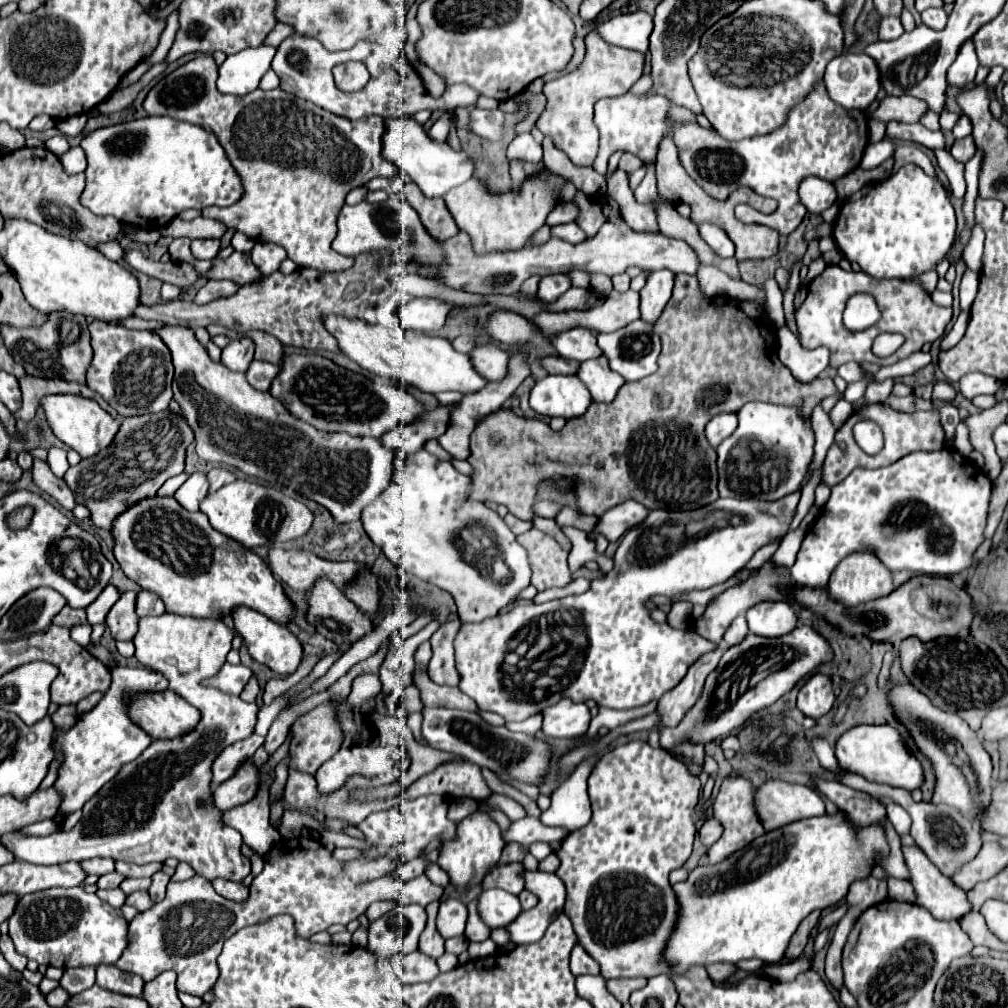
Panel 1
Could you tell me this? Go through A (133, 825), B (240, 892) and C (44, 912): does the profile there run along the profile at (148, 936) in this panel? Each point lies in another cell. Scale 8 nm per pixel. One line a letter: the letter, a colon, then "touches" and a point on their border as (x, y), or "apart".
A: touches (204, 878)
B: touches (229, 899)
C: touches (126, 944)

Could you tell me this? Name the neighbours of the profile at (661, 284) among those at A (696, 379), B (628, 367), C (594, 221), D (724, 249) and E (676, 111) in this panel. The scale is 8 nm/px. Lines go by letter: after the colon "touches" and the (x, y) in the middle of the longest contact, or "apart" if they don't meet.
A: touches (668, 300)
B: touches (646, 320)
C: apart
D: apart
E: apart

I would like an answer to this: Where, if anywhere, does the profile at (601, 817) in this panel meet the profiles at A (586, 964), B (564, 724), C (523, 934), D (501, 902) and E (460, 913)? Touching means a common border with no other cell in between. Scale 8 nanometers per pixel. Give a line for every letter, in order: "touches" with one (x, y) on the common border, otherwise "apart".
A: touches (591, 956)
B: apart
C: touches (565, 888)
D: apart
E: apart

